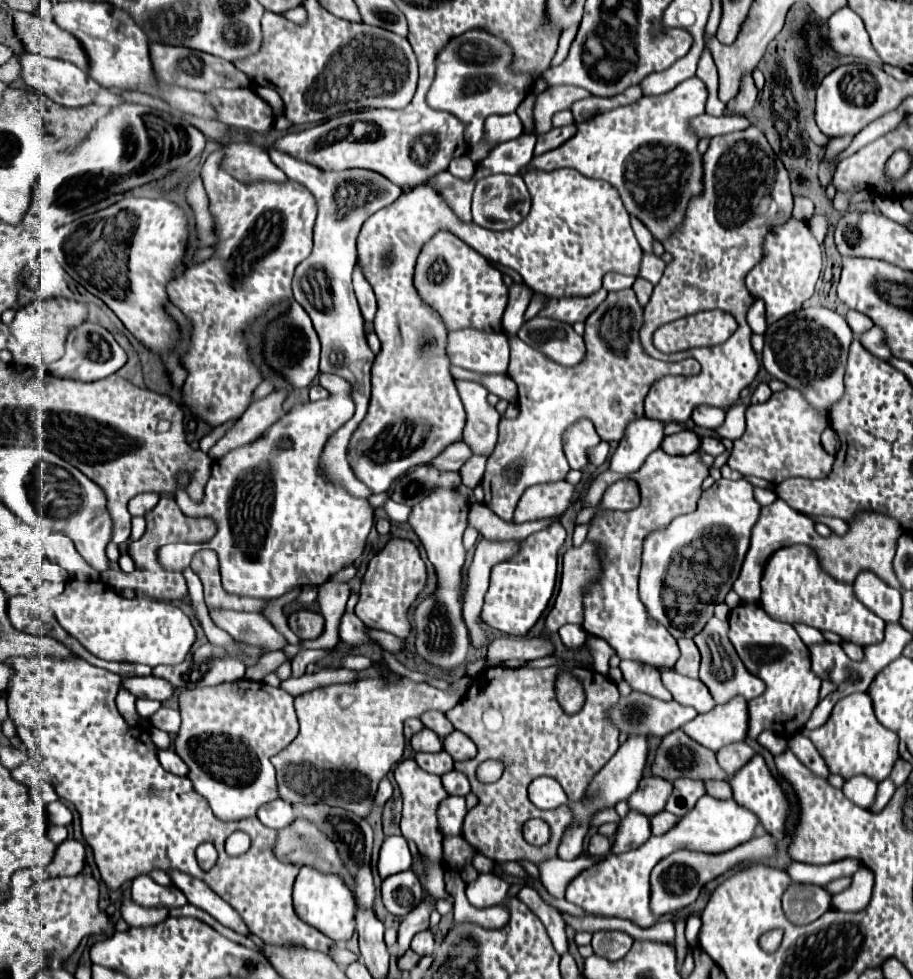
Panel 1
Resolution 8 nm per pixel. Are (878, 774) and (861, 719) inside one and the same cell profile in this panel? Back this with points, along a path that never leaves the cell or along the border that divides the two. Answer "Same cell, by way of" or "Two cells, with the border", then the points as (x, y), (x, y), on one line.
Same cell, by way of (880, 760), (877, 736), (863, 732)

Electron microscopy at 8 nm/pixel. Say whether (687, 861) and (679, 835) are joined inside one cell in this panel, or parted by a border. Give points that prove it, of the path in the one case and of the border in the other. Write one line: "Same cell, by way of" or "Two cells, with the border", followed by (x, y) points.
Two cells, with the border (650, 901), (651, 871), (659, 861), (668, 857), (671, 853), (689, 850), (719, 854), (729, 852), (739, 845)

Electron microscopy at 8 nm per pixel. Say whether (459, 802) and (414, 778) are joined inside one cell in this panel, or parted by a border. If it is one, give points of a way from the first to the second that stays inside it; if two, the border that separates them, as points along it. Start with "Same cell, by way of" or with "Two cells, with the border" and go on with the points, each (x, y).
Two cells, with the border (444, 836), (441, 829), (439, 829), (439, 822), (437, 819), (437, 807), (441, 804), (441, 801), (444, 801), (448, 796)

